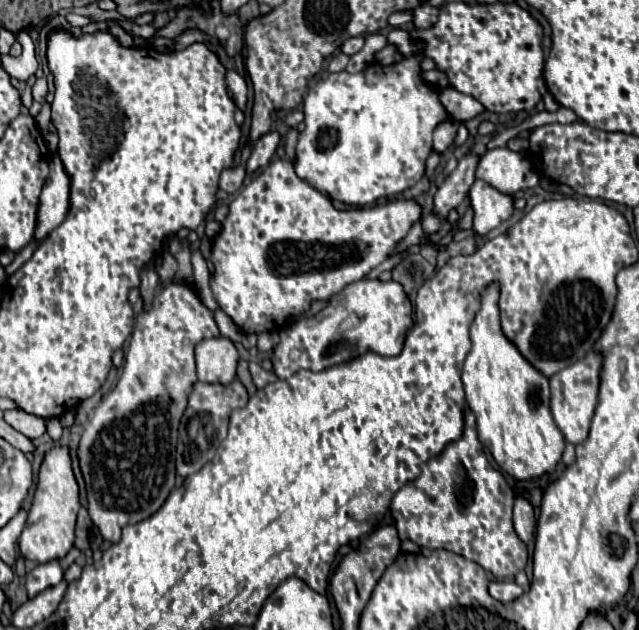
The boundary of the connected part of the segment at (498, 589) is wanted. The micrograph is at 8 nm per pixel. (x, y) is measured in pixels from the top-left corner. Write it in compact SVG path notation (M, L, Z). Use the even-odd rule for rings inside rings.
M493 581L493 583L489 583L489 593L493 599L497 599L501 603L509 603L509 601L517 599L523 593L523 589L515 581Z

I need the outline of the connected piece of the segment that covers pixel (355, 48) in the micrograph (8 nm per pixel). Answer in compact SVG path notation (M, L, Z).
M351 37L341 45L341 51L345 55L355 55L361 51L361 47L363 47L363 37Z

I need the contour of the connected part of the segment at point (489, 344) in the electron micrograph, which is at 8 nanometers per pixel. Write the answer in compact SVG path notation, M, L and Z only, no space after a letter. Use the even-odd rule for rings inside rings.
M489 285L481 293L481 309L477 311L477 317L471 325L471 341L473 347L467 355L463 365L463 387L466 395L467 406L477 417L477 434L479 441L493 455L497 465L511 475L517 481L529 481L535 477L541 477L545 473L553 473L557 469L557 463L561 461L563 449L565 449L565 437L557 429L557 423L553 421L551 409L549 409L549 379L537 373L523 357L517 353L515 345L505 339L499 325L499 285Z

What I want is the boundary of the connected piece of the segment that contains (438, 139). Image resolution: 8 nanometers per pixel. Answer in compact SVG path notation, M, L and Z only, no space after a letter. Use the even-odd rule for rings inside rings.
M443 121L441 125L437 125L433 133L433 149L437 153L443 153L453 143L455 135L457 135L457 121Z

